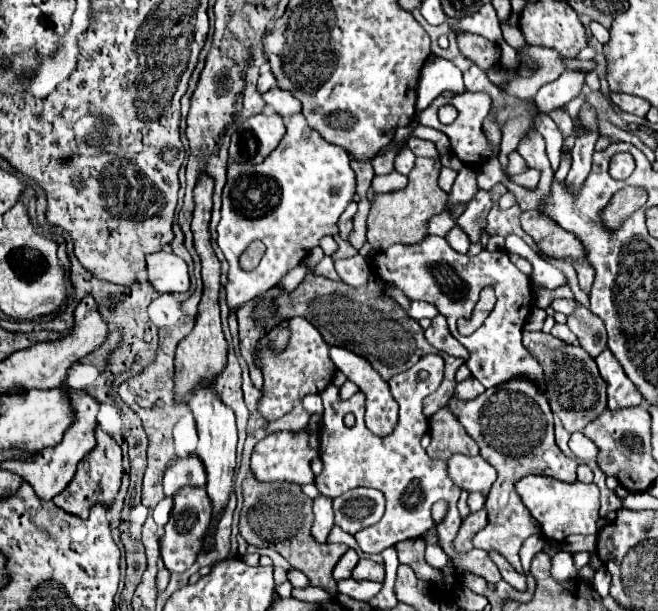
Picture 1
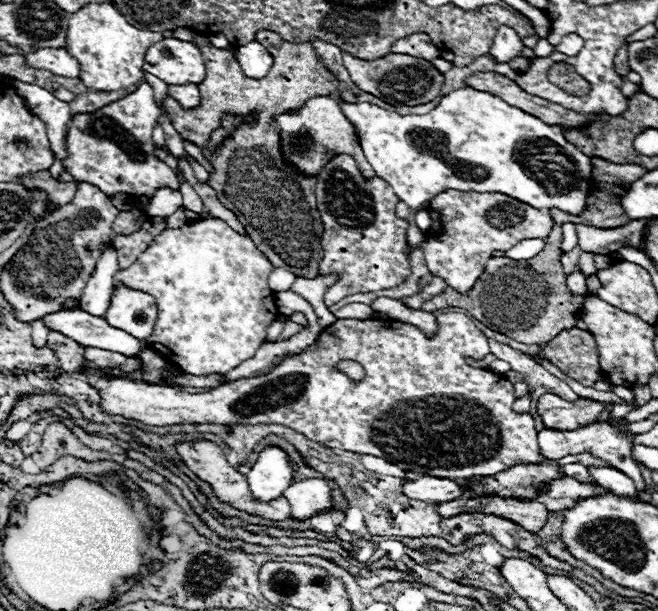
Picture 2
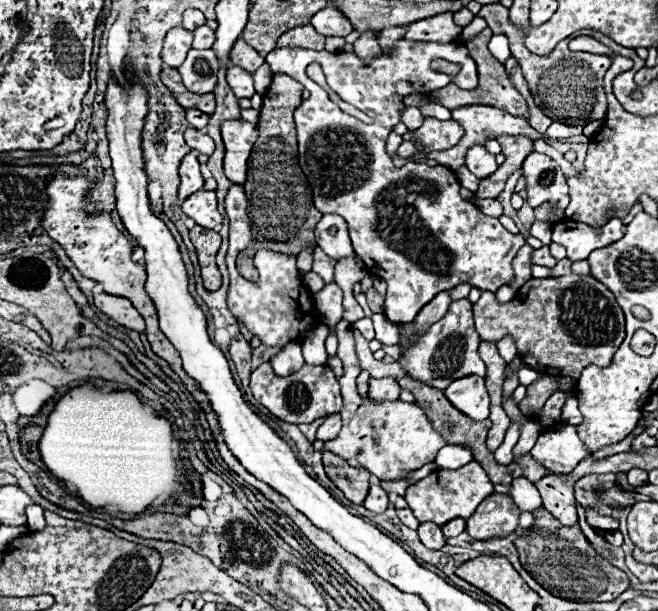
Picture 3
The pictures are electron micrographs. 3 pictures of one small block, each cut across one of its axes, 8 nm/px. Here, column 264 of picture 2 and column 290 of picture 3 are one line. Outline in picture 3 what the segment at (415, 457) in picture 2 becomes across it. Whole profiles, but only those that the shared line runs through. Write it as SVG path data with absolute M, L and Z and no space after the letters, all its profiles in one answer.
M264 362L258 366L250 376L250 390L254 398L266 406L276 418L284 422L294 424L308 424L318 418L326 418L328 414L340 412L342 408L342 396L340 396L340 384L334 376L334 372L324 366L312 366L304 364L300 370L292 372L290 376L276 376L270 362Z

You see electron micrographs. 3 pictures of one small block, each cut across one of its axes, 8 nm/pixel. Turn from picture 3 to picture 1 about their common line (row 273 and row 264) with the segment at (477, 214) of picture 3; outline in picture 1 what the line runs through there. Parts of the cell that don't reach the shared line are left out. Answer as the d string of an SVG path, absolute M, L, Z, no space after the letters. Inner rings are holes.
M428 236L412 246L394 244L376 252L370 266L384 284L396 286L410 300L426 300L438 306L440 314L448 318L452 336L458 336L460 344L468 350L466 366L484 388L498 386L508 380L508 360L512 360L514 354L522 354L524 360L532 360L530 352L522 346L522 328L532 310L532 282L510 262L506 250L482 250L478 256L468 256L450 248L450 244L440 236ZM484 286L494 288L496 306L482 328L470 336L462 336L456 330L456 320L470 316Z

